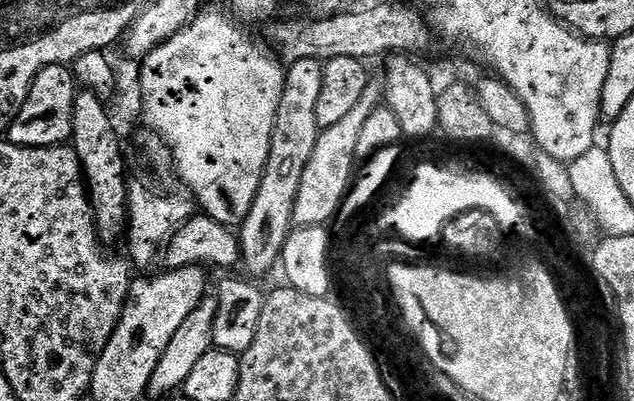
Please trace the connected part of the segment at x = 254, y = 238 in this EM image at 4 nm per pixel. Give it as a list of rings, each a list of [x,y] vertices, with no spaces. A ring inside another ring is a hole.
[[[303,58],[291,63],[285,71],[262,184],[258,184],[258,196],[254,196],[250,212],[238,227],[243,269],[248,269],[253,274],[249,275],[256,280],[270,273],[275,266],[277,269],[280,253],[294,229],[294,200],[298,198],[298,188],[302,186],[302,172],[306,172],[306,164],[310,164],[310,156],[314,156],[314,144],[318,144],[320,139],[321,129],[314,113],[314,104],[318,102],[322,88],[323,70],[323,63],[316,58]]]

